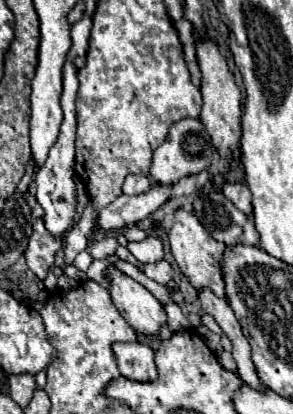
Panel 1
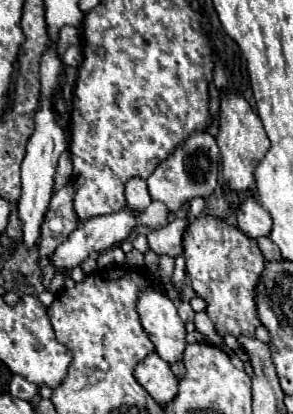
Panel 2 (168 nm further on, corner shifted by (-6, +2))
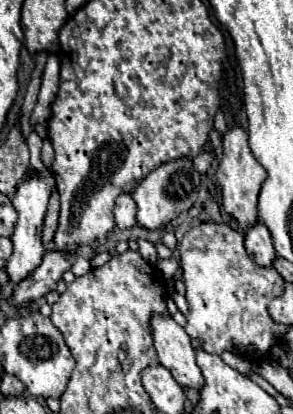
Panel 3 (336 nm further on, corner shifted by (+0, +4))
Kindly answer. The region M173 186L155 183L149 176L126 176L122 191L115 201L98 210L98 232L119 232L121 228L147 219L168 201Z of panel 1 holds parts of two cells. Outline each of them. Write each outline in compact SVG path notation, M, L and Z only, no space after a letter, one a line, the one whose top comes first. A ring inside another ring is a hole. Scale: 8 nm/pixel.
M131 174L126 176L122 191L123 195L134 196L148 192L153 181L149 176Z
M155 183L140 195L120 195L115 201L98 210L98 232L119 232L121 228L147 219L168 201L173 186Z

